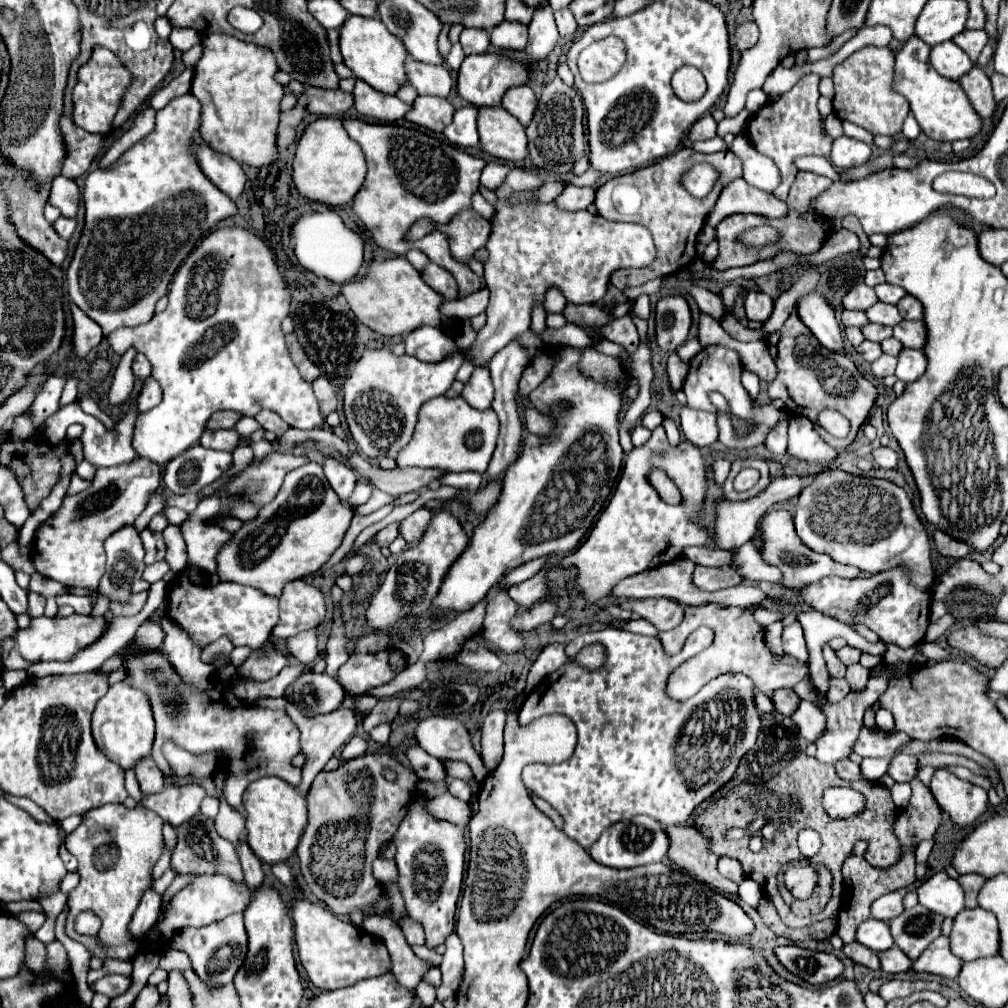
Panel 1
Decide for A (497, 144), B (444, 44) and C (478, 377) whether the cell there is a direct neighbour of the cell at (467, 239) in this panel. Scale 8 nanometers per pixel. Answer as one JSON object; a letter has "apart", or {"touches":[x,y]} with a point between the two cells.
{"A":"apart","B":"apart","C":"apart"}

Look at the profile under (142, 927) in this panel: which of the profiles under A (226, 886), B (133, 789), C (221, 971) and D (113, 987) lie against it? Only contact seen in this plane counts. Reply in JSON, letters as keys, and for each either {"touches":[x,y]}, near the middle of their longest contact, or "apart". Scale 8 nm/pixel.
{"A":{"touches":[159,915]},"B":"apart","C":"apart","D":"apart"}

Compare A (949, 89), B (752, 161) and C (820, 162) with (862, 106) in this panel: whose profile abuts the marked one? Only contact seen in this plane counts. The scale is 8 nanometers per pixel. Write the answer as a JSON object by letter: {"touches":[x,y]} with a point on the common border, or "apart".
{"A":{"touches":[894,89]},"B":"apart","C":"apart"}

